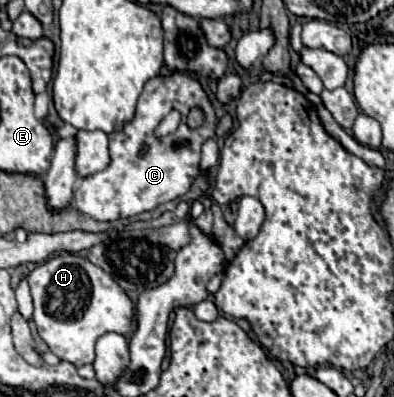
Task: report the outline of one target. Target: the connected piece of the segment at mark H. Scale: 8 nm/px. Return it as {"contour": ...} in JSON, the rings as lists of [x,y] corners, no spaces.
{"contour":[[[60,253],[40,263],[30,275],[28,285],[34,299],[34,317],[38,335],[58,359],[76,367],[94,361],[94,343],[108,331],[126,335],[132,325],[134,305],[128,295],[86,257],[76,253]]]}

